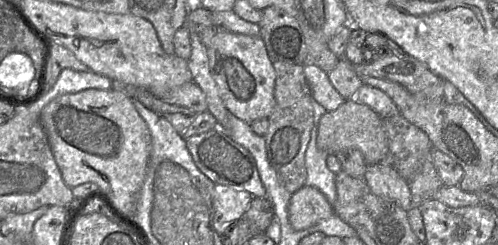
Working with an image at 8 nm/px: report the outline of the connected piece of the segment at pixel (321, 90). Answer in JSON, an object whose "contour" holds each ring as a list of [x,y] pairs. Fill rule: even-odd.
{"contour":[[[305,64],[304,74],[314,98],[326,111],[334,111],[346,99],[334,88],[328,78],[328,72],[315,64]]]}

